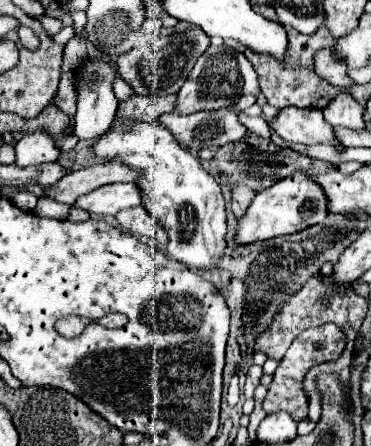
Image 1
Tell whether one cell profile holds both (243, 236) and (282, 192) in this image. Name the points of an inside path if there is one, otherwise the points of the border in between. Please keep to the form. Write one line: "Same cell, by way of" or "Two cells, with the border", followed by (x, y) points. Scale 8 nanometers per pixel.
Same cell, by way of (257, 210)

